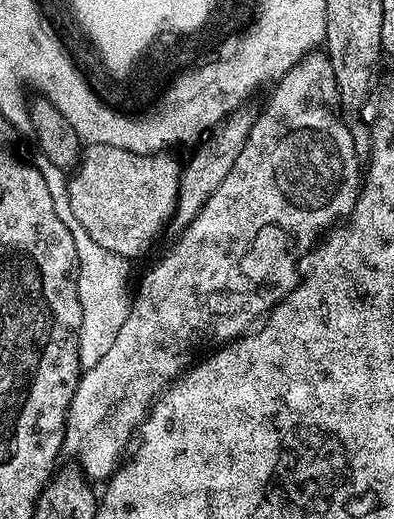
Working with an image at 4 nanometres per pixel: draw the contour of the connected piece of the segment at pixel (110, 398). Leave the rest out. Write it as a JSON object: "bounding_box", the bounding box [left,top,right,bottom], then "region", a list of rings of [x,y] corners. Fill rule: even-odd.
{"bounding_box":[64,49,360,481],"region":[[[318,49],[310,51],[296,66],[288,69],[286,76],[277,80],[273,87],[274,92],[271,93],[270,100],[267,101],[266,107],[264,103],[264,106],[259,110],[258,120],[256,125],[252,125],[252,133],[248,133],[248,141],[244,145],[244,150],[240,152],[240,157],[236,157],[236,165],[232,165],[232,170],[228,172],[228,177],[224,177],[220,189],[216,189],[216,193],[212,193],[212,197],[208,197],[208,201],[196,213],[194,220],[180,231],[179,239],[171,245],[170,252],[139,283],[137,280],[136,290],[130,301],[130,312],[128,317],[124,317],[124,325],[120,325],[120,333],[116,333],[116,341],[112,341],[108,353],[104,353],[104,357],[100,357],[100,361],[96,361],[96,365],[87,367],[81,372],[78,388],[70,402],[70,414],[66,416],[64,447],[67,452],[71,451],[78,458],[75,459],[77,466],[86,472],[86,478],[91,481],[97,481],[97,479],[105,481],[114,474],[120,463],[118,457],[122,450],[124,450],[123,453],[127,450],[132,436],[139,430],[140,424],[146,418],[146,413],[150,410],[154,400],[161,396],[167,385],[173,383],[195,362],[196,356],[202,353],[197,353],[197,351],[202,351],[205,347],[217,348],[219,345],[225,345],[247,334],[249,327],[246,326],[253,319],[259,318],[258,320],[261,320],[276,304],[281,303],[282,298],[292,288],[297,287],[300,278],[298,274],[299,259],[319,240],[323,232],[333,228],[339,220],[349,216],[354,210],[354,202],[358,200],[360,190],[360,163],[358,167],[358,159],[354,156],[354,139],[350,136],[345,121],[338,116],[340,104],[336,89],[336,73],[332,73],[329,57]]]}

